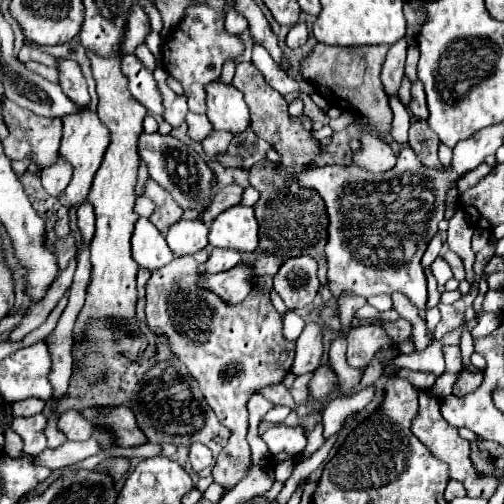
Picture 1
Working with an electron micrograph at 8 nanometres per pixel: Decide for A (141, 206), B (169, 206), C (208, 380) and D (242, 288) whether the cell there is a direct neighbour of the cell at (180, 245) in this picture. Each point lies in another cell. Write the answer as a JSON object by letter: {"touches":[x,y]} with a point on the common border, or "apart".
{"A":"apart","B":{"touches":[171,225]},"C":{"touches":[183,255]},"D":"apart"}

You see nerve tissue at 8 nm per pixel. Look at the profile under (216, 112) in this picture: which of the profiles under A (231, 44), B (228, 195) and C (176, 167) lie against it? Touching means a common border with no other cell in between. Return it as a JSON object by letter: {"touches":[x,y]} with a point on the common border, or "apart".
{"A":{"touches":[205,93]},"B":"apart","C":"apart"}

